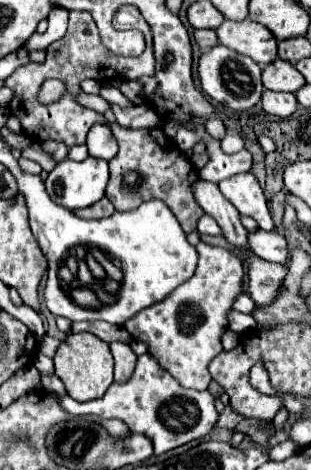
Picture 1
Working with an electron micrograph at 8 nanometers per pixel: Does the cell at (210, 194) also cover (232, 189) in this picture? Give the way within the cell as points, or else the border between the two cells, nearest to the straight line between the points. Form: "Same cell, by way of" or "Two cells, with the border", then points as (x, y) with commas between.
Two cells, with the border (218, 184), (222, 195), (236, 207), (241, 215)

